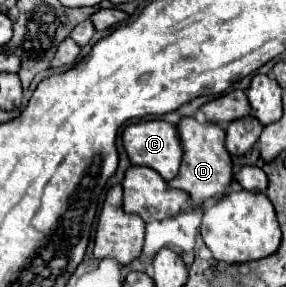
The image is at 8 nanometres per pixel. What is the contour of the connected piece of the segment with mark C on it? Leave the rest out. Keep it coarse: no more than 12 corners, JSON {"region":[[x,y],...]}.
{"region":[[166,120],[128,124],[122,144],[132,166],[164,180],[178,174],[182,146]]}

